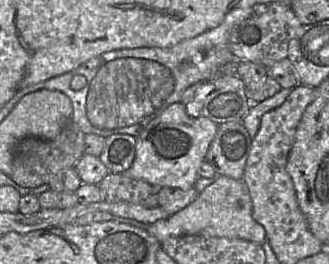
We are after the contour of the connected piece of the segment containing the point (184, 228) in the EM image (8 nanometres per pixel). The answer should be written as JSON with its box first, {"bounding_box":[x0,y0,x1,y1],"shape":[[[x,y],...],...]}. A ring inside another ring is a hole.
{"bounding_box":[145,176,266,245],"shape":[[[216,176],[214,182],[199,193],[192,203],[165,219],[151,223],[145,230],[160,242],[183,235],[237,238],[260,245],[266,239],[265,229],[253,219],[247,185],[242,179],[235,180],[227,176]]]}

